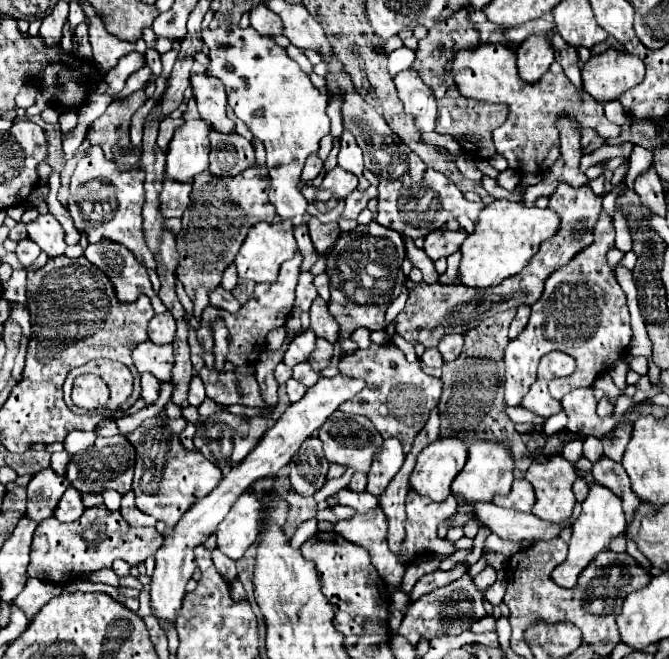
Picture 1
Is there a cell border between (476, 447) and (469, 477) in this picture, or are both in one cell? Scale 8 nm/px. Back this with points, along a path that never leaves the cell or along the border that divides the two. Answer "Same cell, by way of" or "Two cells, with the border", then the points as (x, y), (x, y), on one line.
Same cell, by way of (471, 477)

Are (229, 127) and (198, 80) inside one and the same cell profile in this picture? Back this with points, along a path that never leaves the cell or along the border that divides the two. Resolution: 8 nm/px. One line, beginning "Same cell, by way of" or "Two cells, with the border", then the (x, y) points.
Same cell, by way of (225, 125), (220, 104)

